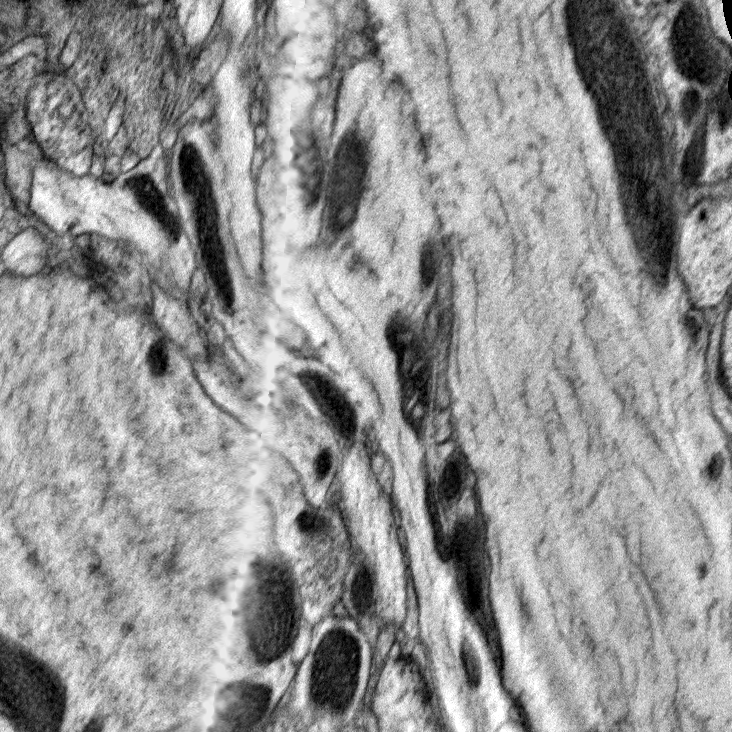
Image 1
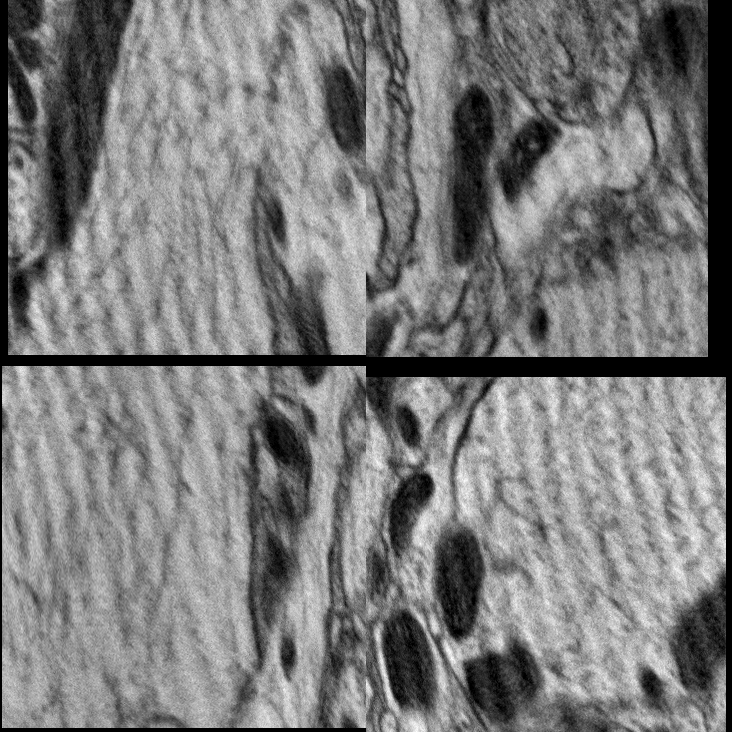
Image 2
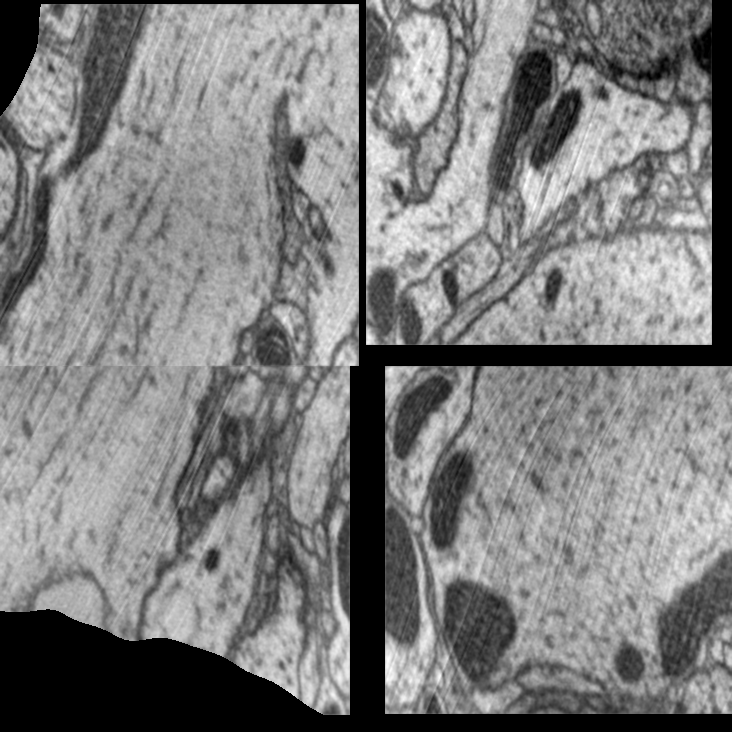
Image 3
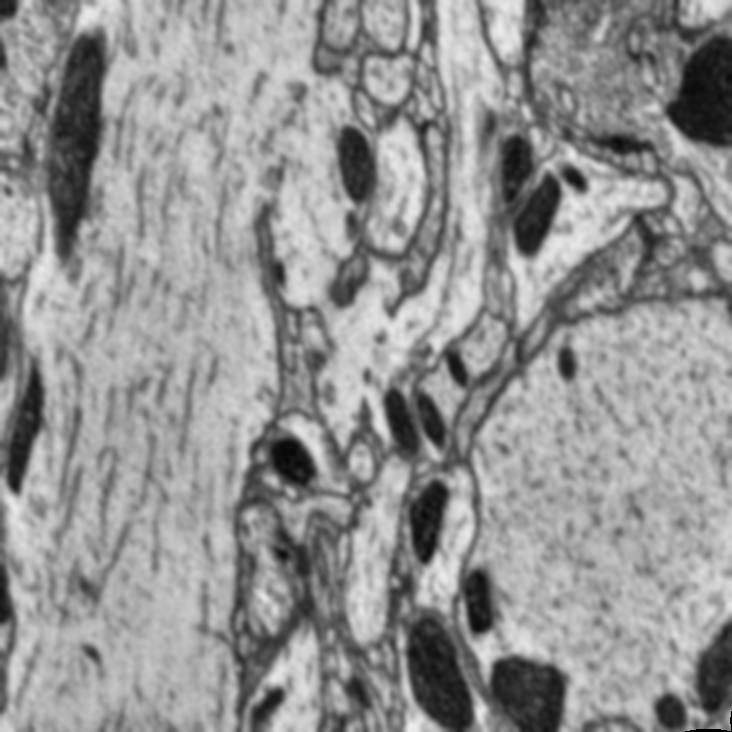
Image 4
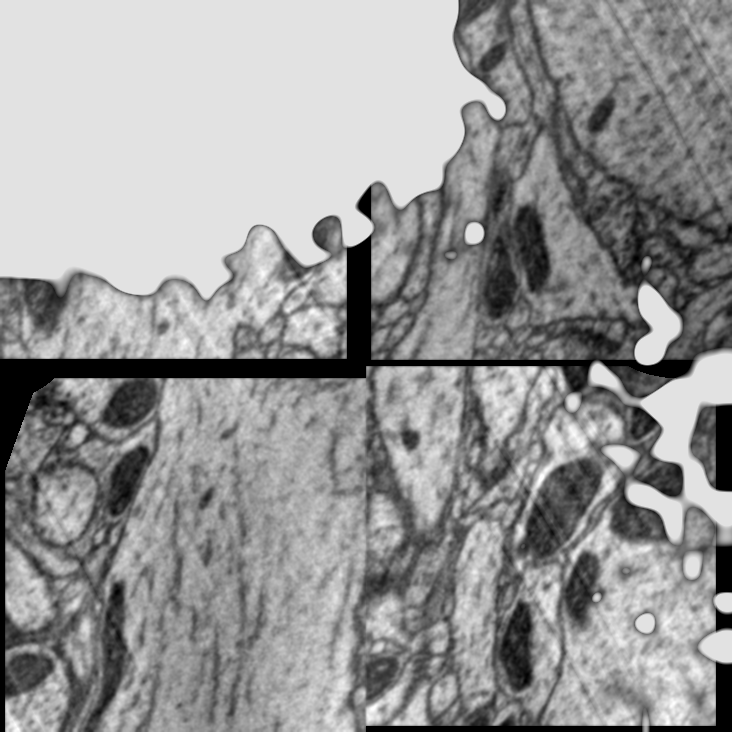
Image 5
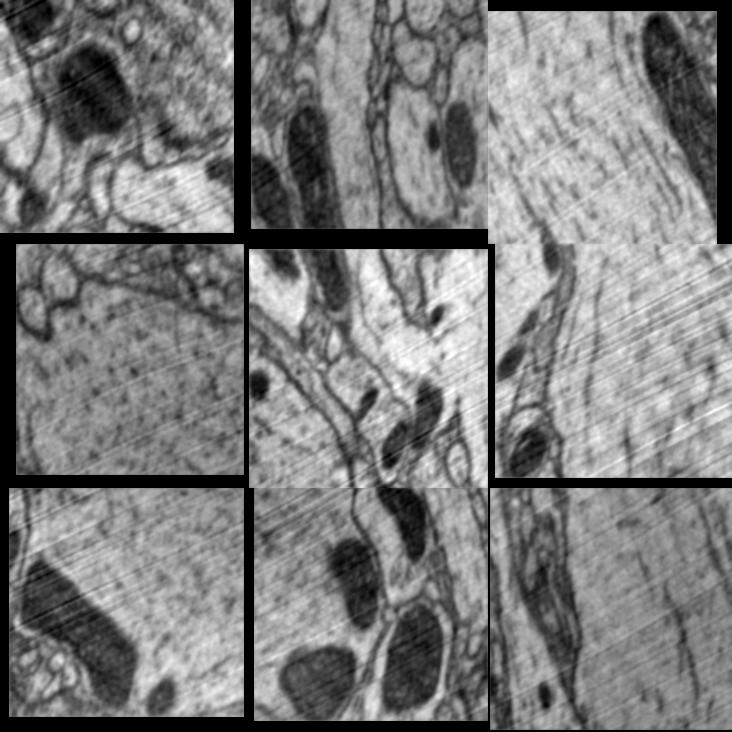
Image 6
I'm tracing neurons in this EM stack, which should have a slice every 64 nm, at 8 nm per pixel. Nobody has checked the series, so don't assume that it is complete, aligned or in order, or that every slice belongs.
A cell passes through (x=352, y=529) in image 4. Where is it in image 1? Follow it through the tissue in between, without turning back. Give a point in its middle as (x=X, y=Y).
(x=371, y=525)

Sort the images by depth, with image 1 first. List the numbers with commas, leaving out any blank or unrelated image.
1, 2, 6, 3, 5, 4

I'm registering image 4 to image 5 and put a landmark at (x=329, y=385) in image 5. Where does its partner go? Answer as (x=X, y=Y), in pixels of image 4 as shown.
(x=174, y=729)

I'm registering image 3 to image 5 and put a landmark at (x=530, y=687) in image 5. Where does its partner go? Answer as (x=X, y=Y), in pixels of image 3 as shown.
(x=451, y=389)

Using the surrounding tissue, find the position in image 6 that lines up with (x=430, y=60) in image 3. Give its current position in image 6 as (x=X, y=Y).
(x=402, y=145)

